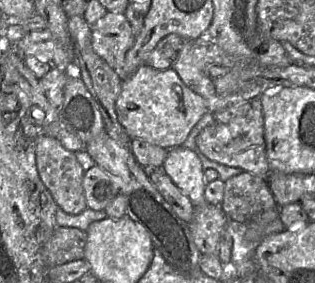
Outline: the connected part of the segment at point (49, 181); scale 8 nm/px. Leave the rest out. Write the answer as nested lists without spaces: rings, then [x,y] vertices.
[[[41,134],[37,138],[36,165],[40,179],[60,209],[68,214],[76,215],[87,208],[83,190],[85,171],[74,152],[64,148],[57,139]]]

